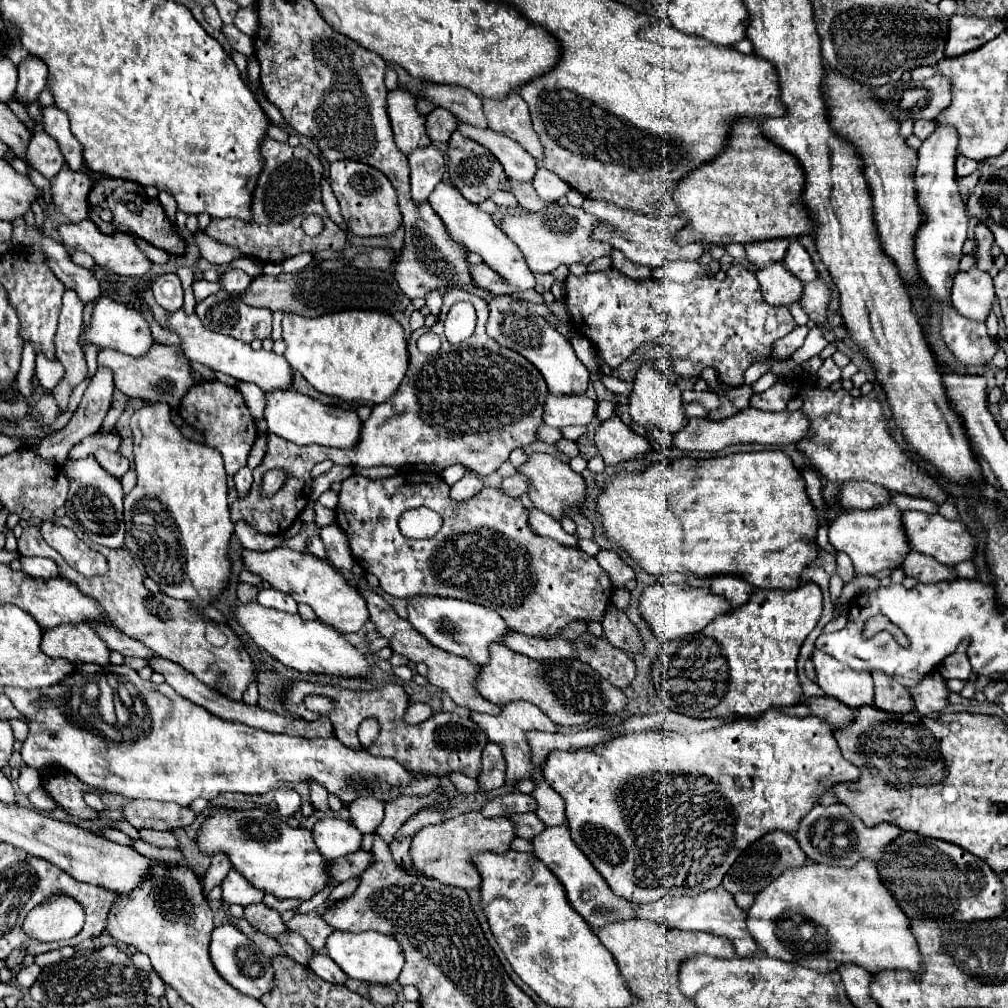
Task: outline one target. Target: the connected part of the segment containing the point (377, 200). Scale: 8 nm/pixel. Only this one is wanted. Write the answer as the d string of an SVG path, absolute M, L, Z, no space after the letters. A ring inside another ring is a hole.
M334 161L330 163L330 183L334 189L334 195L340 203L342 215L350 227L350 231L358 237L370 237L370 235L392 235L400 223L402 215L398 209L398 199L396 199L396 189L388 181L388 177L360 161Z

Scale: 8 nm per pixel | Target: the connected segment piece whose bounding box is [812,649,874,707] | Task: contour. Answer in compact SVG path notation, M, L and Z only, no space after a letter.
M814 649L812 663L816 667L816 683L828 697L842 701L848 707L862 707L874 703L874 685L870 673L852 671L820 649Z

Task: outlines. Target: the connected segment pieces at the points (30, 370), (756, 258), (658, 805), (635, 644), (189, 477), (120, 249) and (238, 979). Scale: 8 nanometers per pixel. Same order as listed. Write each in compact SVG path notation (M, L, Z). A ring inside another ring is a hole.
M31 342L23 346L20 371L16 378L18 391L28 397L28 405L32 405L32 384L31 378L35 373L35 350Z
M768 239L768 241L746 243L746 245L744 245L744 249L746 249L746 259L760 269L760 267L770 265L770 263L774 263L774 261L782 261L788 245L790 245L788 239Z
M774 707L756 719L736 719L718 729L704 731L698 735L688 735L688 737L670 733L670 731L638 731L638 733L620 733L616 737L602 741L596 747L586 747L586 749L578 749L578 751L558 751L556 749L546 757L542 775L544 775L546 783L566 801L566 821L568 821L572 839L580 847L580 851L590 859L594 869L604 877L608 887L622 899L626 897L632 903L648 903L648 901L656 901L664 895L674 895L674 897L692 895L692 893L702 893L702 891L718 887L722 883L726 871L730 869L730 865L752 841L756 841L764 833L770 833L776 829L794 833L800 817L804 817L804 813L808 813L808 809L814 807L814 803L826 789L830 789L834 783L856 781L856 777L860 777L860 771L854 765L850 765L848 761L844 761L832 731L834 731L832 725L828 725L826 721L822 721L818 717L812 717L812 715L790 717Z
M608 605L604 621L602 621L602 627L604 627L604 637L612 645L620 647L622 651L640 653L644 649L636 627L628 621L624 611L620 611L616 605Z
M168 403L144 405L134 411L130 419L130 429L134 441L134 469L138 473L138 483L124 497L126 547L144 563L148 577L152 577L160 585L162 593L174 599L194 601L196 605L208 605L228 581L230 561L226 561L226 551L230 535L234 531L234 523L230 521L228 511L228 487L222 457L220 453L216 453L216 449L184 437L180 429L172 423ZM142 501L154 501L152 507L156 505L156 509L146 507Z
M84 219L80 223L66 223L66 225L58 225L58 237L60 241L70 249L70 251L84 251L88 253L96 265L116 273L116 275L124 275L124 277L142 277L148 273L150 269L150 261L146 259L146 255L132 243L132 239L126 233L110 233L104 235L96 229L96 225L92 225L92 221Z
M226 923L220 925L212 931L212 941L210 941L210 959L214 969L220 973L220 977L232 985L234 989L238 989L244 995L250 995L254 999L258 999L260 995L268 993L268 989L272 989L272 967L270 967L270 959L264 957L260 953L260 949L244 935L240 933L234 925Z

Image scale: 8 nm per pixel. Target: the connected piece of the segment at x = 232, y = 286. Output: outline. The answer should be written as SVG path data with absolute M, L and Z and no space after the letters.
M230 269L220 275L220 285L228 293L242 293L244 289L248 289L250 283L252 283L252 277L248 277L244 271L238 271L238 269Z

